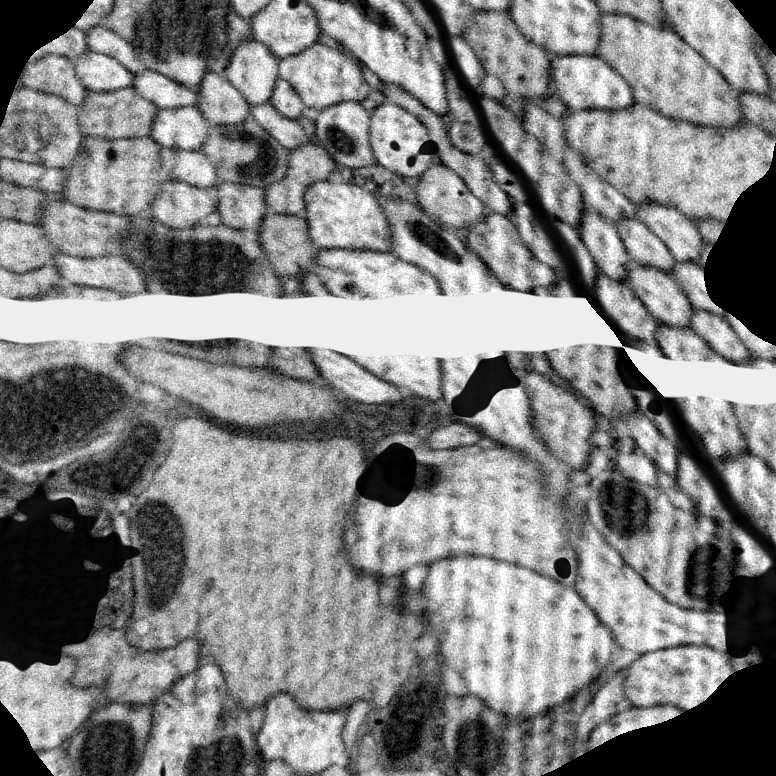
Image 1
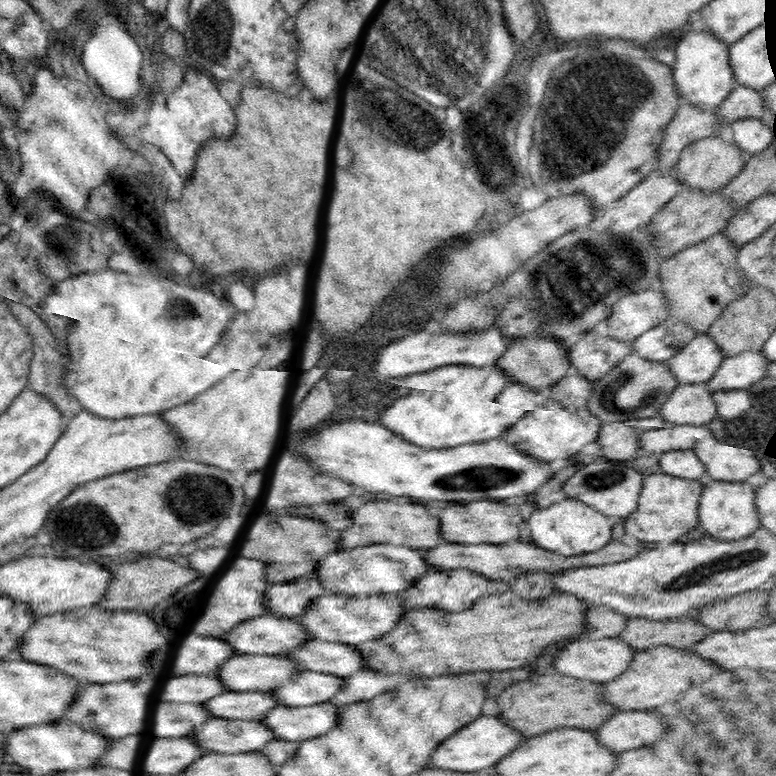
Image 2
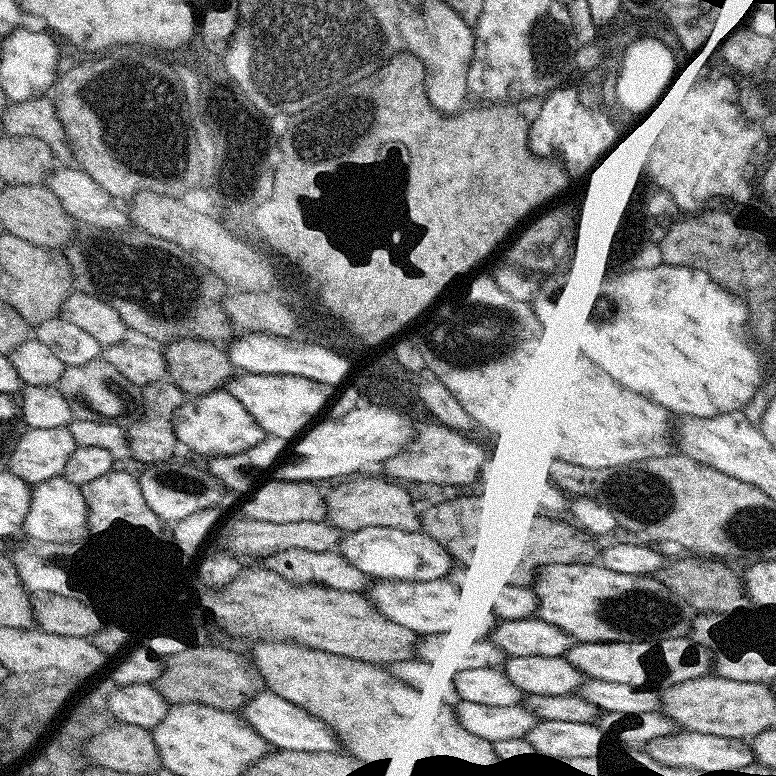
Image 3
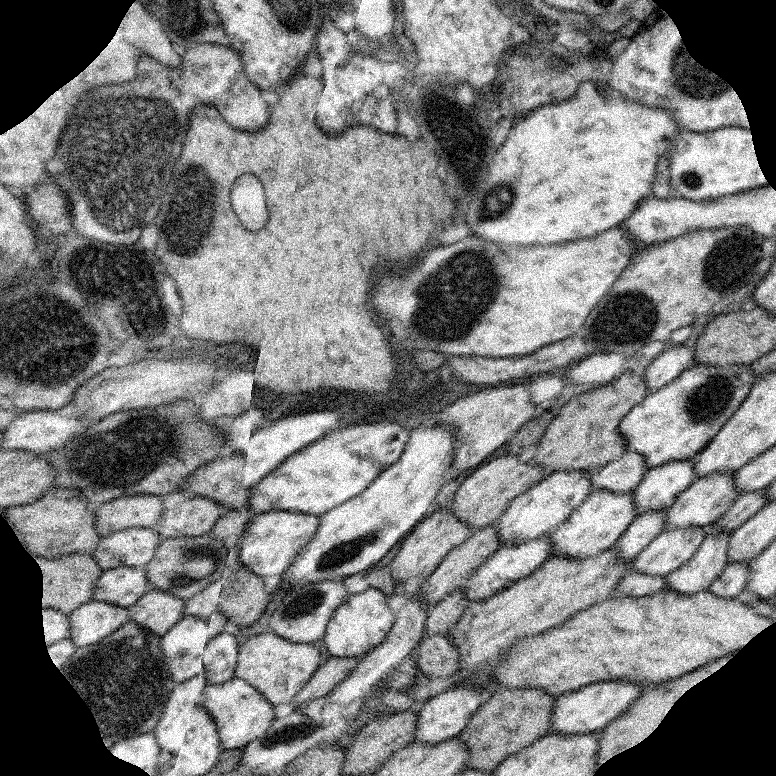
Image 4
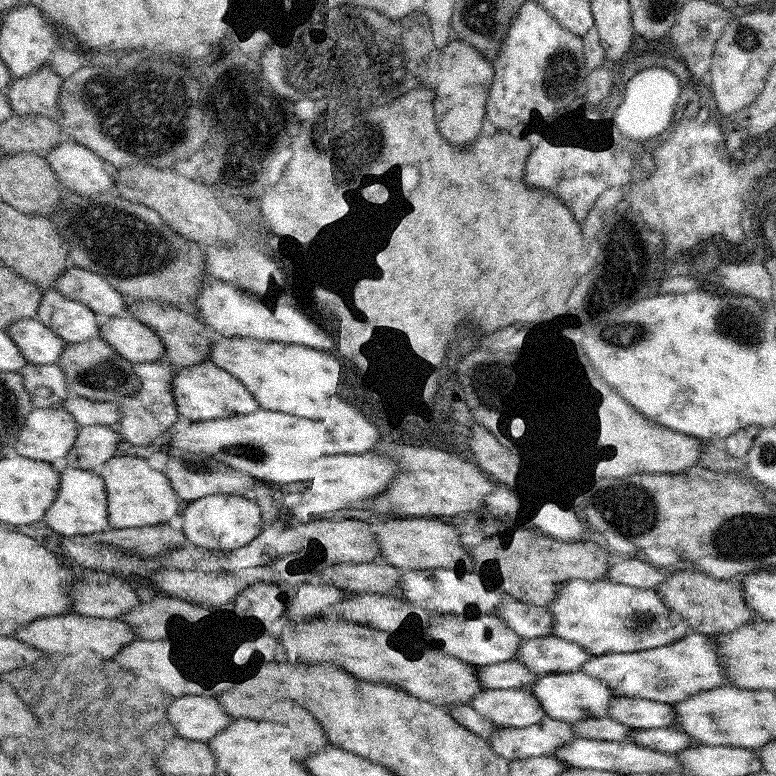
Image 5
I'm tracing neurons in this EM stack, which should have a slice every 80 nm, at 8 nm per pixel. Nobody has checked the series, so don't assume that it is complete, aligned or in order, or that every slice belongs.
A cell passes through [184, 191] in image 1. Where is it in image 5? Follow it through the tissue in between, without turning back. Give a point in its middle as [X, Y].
[79, 285]

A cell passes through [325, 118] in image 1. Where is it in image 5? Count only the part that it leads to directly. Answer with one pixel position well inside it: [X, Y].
[191, 476]

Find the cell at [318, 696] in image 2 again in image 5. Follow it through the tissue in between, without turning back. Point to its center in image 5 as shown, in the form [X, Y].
[517, 708]

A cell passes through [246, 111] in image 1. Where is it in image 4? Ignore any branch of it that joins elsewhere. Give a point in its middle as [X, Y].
[157, 612]

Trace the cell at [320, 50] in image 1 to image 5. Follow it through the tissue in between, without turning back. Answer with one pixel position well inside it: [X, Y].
[137, 498]

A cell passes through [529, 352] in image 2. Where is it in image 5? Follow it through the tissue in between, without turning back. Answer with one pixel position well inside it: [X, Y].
[186, 341]

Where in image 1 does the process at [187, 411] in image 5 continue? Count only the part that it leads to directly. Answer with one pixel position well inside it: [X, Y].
[343, 216]

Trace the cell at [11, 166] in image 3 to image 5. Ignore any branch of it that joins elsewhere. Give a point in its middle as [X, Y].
[19, 134]

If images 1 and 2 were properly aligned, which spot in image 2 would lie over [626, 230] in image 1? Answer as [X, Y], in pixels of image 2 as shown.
[348, 683]

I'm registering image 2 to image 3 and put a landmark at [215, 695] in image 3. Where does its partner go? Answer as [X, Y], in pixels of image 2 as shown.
[532, 724]

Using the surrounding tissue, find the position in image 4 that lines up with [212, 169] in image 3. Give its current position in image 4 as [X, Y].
[125, 321]

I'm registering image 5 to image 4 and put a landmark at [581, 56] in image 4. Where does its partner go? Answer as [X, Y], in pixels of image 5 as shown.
[768, 284]

